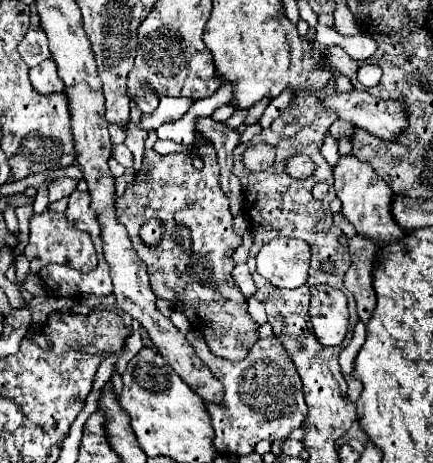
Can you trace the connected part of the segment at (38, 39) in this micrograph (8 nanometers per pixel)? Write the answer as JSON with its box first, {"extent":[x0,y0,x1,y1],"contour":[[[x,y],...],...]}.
{"extent":[19,29,51,67],"contour":[[[29,29],[25,39],[19,43],[19,53],[21,53],[21,59],[29,67],[35,67],[41,61],[49,59],[51,53],[49,53],[49,45],[47,45],[47,39],[45,39],[45,33],[41,29],[37,29],[37,31]]]}

